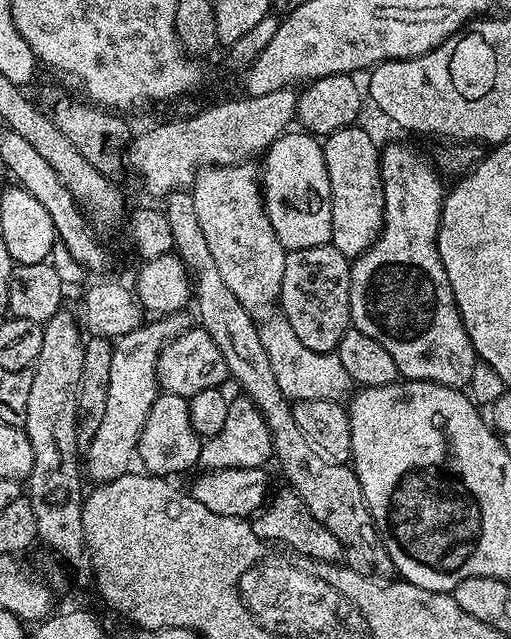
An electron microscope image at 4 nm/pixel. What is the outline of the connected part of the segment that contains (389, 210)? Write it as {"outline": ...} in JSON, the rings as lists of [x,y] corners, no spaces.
{"outline":[[[390,144],[387,148],[385,145],[381,149],[380,155],[382,158],[380,174],[382,175],[382,185],[384,186],[384,222],[382,223],[382,233],[350,265],[351,325],[359,328],[364,334],[368,334],[368,338],[376,338],[376,342],[380,342],[380,346],[384,346],[384,350],[388,350],[388,354],[392,354],[392,362],[396,362],[399,377],[407,380],[427,380],[428,382],[443,384],[444,386],[465,389],[469,379],[472,378],[472,368],[476,365],[479,358],[475,354],[472,342],[464,330],[464,322],[460,318],[460,310],[456,306],[456,298],[452,294],[452,286],[448,282],[448,274],[444,270],[444,262],[440,262],[440,254],[438,253],[438,227],[440,226],[440,214],[442,213],[442,202],[444,199],[444,187],[442,188],[437,176],[439,173],[431,161],[430,165],[416,149],[409,148],[406,144]]]}

